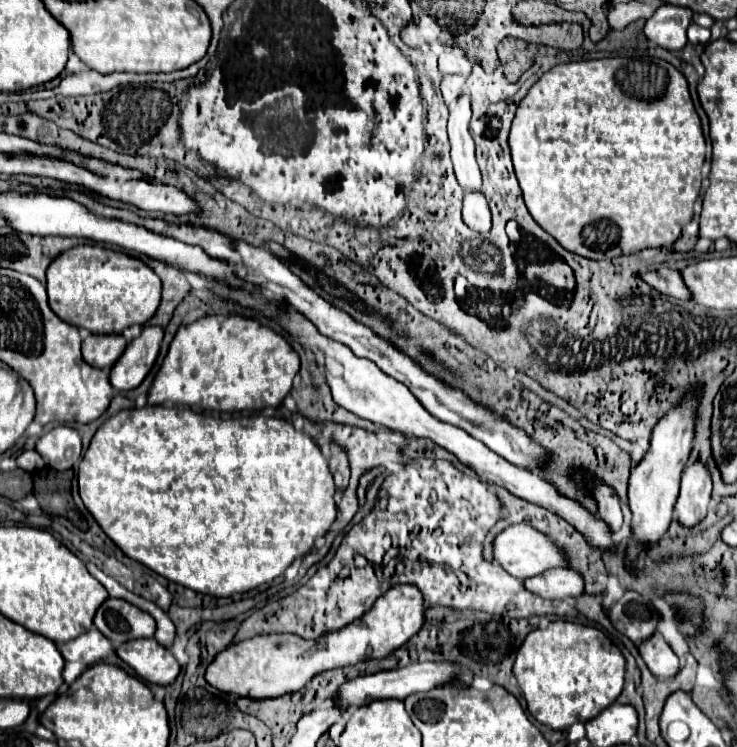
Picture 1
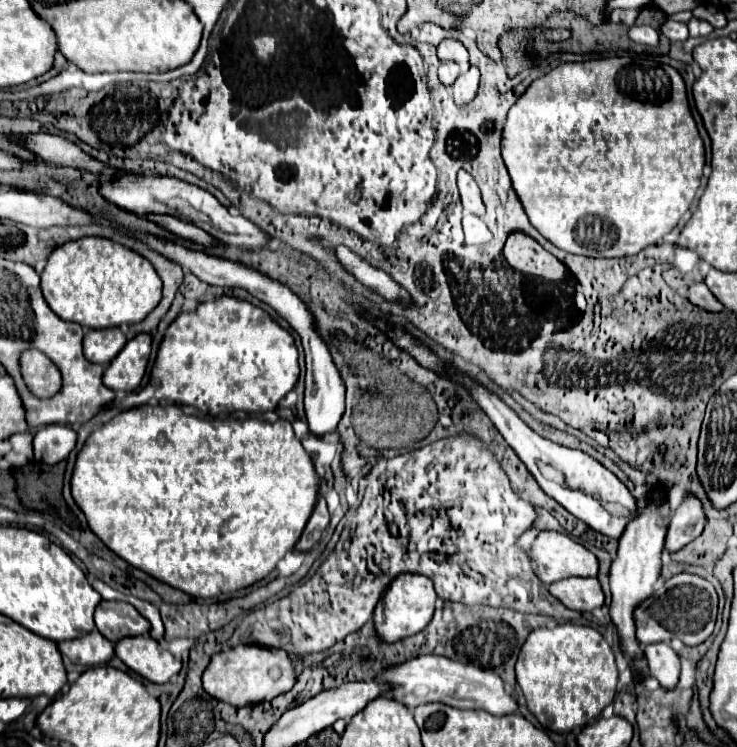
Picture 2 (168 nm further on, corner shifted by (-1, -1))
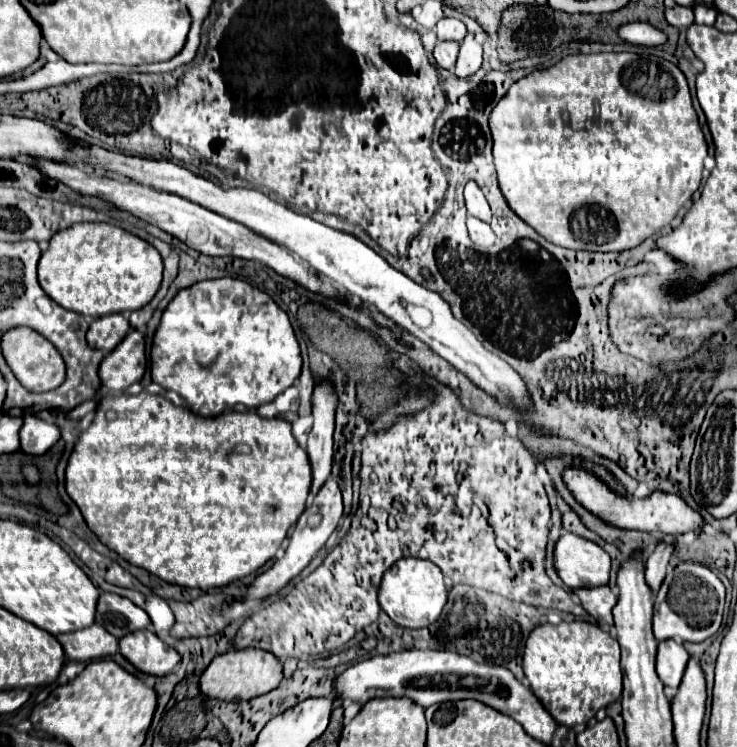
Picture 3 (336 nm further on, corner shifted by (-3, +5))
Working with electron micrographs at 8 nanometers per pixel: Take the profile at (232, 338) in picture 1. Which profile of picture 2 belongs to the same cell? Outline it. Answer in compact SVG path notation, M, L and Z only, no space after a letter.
M223 295L215 301L199 303L195 311L179 313L165 331L148 384L139 393L115 399L113 405L107 405L107 409L128 409L152 402L175 401L183 405L193 405L199 411L207 413L231 413L237 409L249 413L265 413L275 409L277 403L295 387L299 379L297 359L299 353L293 335L279 323L275 323L269 313L245 299Z

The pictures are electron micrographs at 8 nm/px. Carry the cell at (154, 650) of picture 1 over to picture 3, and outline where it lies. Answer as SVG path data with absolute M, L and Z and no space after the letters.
M147 629L125 635L119 641L119 651L139 671L155 677L169 675L173 667L181 661L181 655L173 647L165 645L155 633Z

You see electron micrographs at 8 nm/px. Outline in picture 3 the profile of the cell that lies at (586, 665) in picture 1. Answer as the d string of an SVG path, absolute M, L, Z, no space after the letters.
M543 623L535 627L527 639L523 655L523 671L531 691L549 711L549 715L565 727L585 725L595 713L621 695L619 643L595 623Z

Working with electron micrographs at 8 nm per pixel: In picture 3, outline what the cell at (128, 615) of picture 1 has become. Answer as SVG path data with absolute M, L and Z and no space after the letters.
M115 593L99 595L95 621L117 639L121 639L127 633L151 627L151 619L147 619L145 611L141 611L135 603Z

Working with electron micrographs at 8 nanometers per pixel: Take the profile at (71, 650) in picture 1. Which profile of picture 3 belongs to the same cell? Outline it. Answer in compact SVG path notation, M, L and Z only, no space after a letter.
M97 623L87 629L63 633L57 639L65 655L75 661L103 659L113 657L117 653L117 639L113 635L107 635L107 631L103 631L103 627L99 627Z

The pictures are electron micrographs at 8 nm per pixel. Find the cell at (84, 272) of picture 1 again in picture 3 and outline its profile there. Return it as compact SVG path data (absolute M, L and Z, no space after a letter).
M77 223L53 235L49 249L39 259L39 283L61 307L103 317L109 313L137 311L157 293L163 275L161 255L147 241L105 223Z

